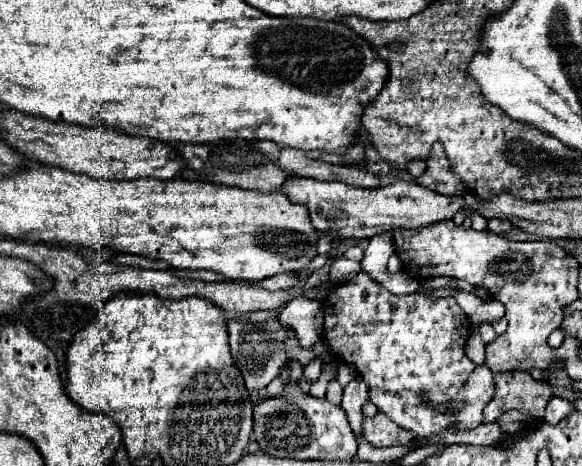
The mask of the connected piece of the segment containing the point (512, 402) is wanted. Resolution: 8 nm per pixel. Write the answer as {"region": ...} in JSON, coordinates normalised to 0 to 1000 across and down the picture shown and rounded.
{"region":[[[854,798],[847,807],[851,850],[833,871],[830,906],[854,901],[864,884],[892,880],[899,888],[933,888],[940,858],[950,850],[936,820],[923,820],[909,798]]]}

